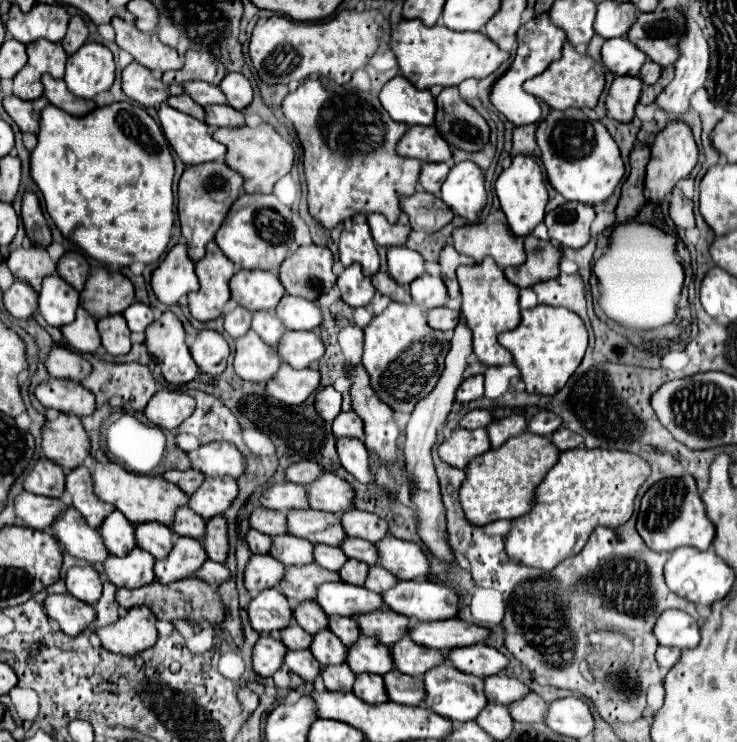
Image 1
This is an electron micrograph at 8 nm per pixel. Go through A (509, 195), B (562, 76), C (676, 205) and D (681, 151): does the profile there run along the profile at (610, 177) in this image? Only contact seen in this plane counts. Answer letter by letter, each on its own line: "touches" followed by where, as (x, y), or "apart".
A: touches (543, 172)
B: touches (569, 107)
C: apart
D: apart

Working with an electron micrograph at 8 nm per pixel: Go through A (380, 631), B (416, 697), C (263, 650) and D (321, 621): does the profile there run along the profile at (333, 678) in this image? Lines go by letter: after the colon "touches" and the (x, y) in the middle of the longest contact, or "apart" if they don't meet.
A: apart
B: apart
C: apart
D: apart

